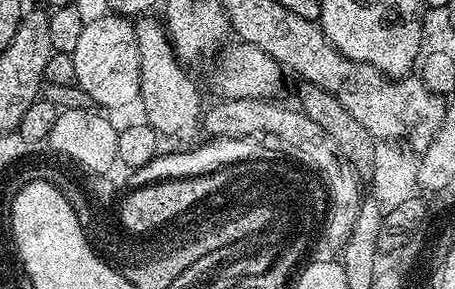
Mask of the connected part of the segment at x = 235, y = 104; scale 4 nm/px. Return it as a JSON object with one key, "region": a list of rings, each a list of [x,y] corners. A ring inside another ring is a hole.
{"region":[[[220,99],[217,105],[212,105],[203,110],[202,113],[202,129],[207,136],[212,139],[224,138],[228,141],[244,141],[248,137],[256,137],[259,133],[269,133],[272,137],[277,137],[284,144],[284,149],[289,153],[287,156],[293,162],[299,163],[303,168],[313,172],[320,178],[324,189],[328,192],[328,216],[322,222],[322,243],[329,244],[336,250],[343,250],[344,244],[350,239],[350,231],[354,231],[354,222],[358,219],[358,211],[362,194],[360,194],[360,181],[351,161],[346,160],[340,153],[339,147],[334,143],[334,139],[330,139],[330,135],[326,135],[326,131],[322,131],[322,127],[316,120],[308,116],[307,113],[300,112],[299,108],[292,107],[287,109],[284,105],[272,105],[271,100],[265,99],[255,101],[254,99]]]}

